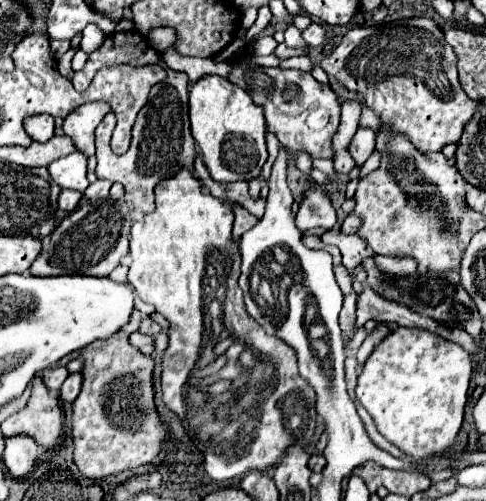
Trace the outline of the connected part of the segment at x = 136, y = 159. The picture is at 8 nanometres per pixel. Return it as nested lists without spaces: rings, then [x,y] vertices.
[[[165,63],[161,65],[166,71],[167,81],[155,85],[151,89],[147,105],[139,111],[135,127],[133,127],[133,141],[125,155],[113,155],[109,141],[111,131],[116,125],[114,112],[110,111],[99,127],[95,129],[95,145],[97,145],[97,179],[109,179],[119,181],[125,189],[123,201],[129,205],[129,209],[141,209],[143,213],[151,213],[155,207],[153,187],[159,181],[165,181],[167,177],[175,175],[181,167],[187,167],[193,171],[193,159],[197,155],[195,141],[189,129],[189,109],[187,109],[187,97],[189,97],[189,79],[185,73],[177,73],[168,68]]]

